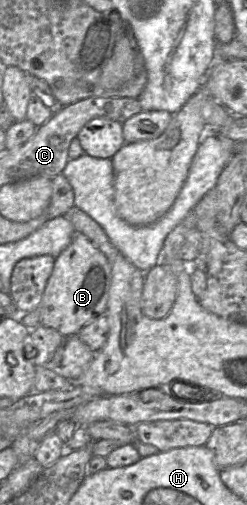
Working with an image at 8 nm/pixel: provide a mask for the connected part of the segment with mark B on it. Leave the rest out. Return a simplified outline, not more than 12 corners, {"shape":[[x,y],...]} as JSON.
{"shape":[[75,231],[54,259],[40,325],[64,337],[106,314],[111,268]]}

